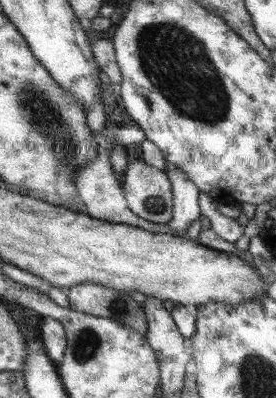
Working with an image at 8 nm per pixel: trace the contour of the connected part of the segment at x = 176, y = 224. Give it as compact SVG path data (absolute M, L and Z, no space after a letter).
M167 161L167 175L170 182L174 183L174 217L169 221L169 228L175 231L177 236L185 236L189 225L201 217L199 205L200 189L173 163Z

